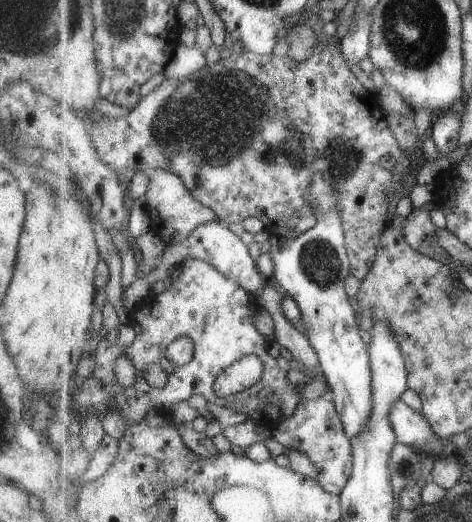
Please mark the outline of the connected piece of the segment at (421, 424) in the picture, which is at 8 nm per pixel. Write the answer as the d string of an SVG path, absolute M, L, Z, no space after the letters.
M401 398L394 403L394 407L390 411L390 420L394 425L397 441L401 442L403 445L413 447L413 449L419 453L428 455L429 452L432 452L434 454L437 453L437 455L439 455L439 453L446 455L451 452L455 452L448 439L444 439L434 432L434 429L427 421L424 414L416 412L415 409L413 409L410 405L407 405L407 402L404 402Z

